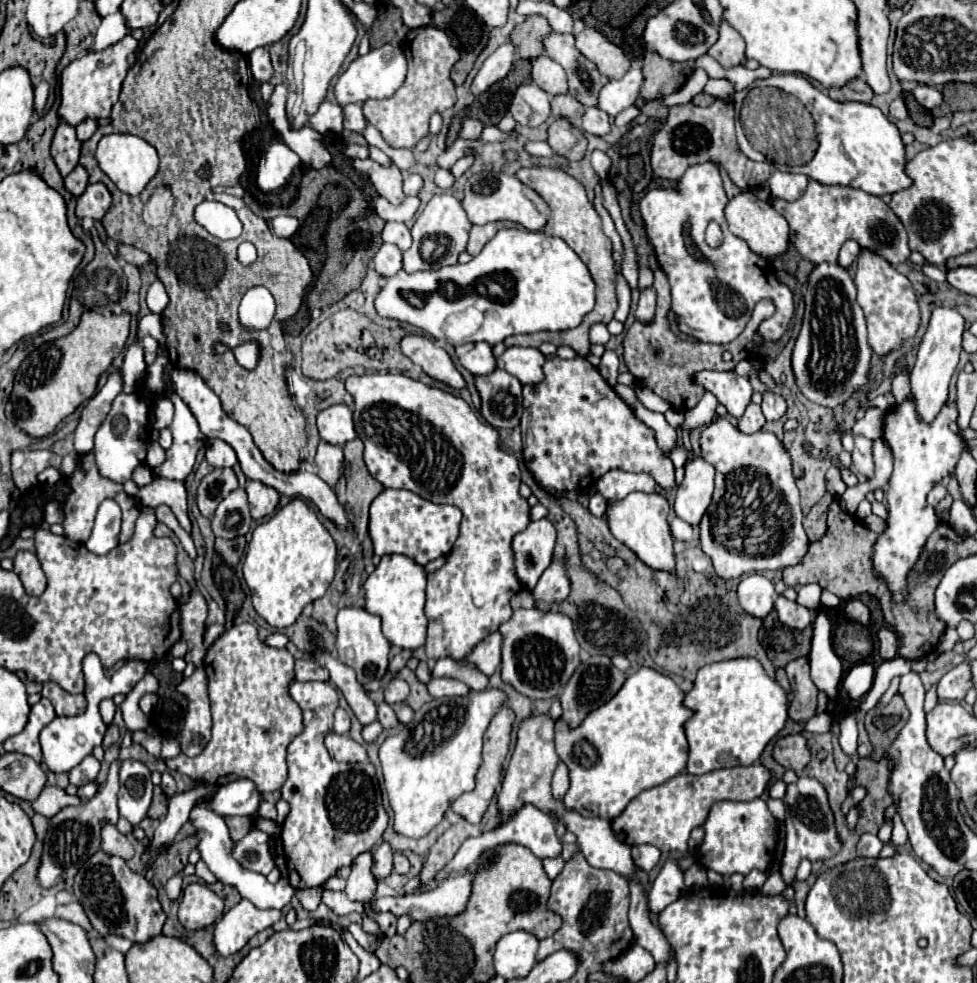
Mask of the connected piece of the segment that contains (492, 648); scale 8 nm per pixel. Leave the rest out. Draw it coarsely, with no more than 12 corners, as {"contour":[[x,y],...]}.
{"contour":[[502,634],[484,638],[466,660],[486,676],[500,666]]}

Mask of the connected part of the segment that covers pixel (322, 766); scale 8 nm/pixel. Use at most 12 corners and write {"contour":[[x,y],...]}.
{"contour":[[296,680],[282,846],[322,886],[388,826],[376,770],[328,756],[338,692]]}

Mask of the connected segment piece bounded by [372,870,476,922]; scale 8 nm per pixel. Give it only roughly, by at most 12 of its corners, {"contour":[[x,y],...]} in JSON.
{"contour":[[476,870],[454,874],[430,892],[374,900],[376,912],[412,922],[464,912]]}

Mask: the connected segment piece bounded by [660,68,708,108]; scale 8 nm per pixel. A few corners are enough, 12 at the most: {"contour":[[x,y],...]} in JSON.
{"contour":[[696,68],[678,94],[662,96],[666,108],[690,102],[702,92],[708,74]]}

